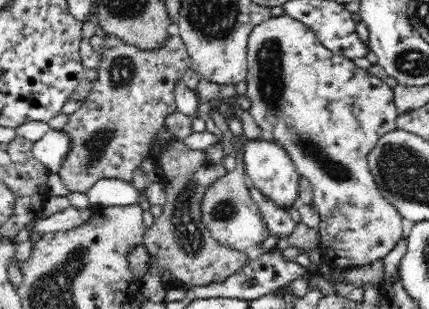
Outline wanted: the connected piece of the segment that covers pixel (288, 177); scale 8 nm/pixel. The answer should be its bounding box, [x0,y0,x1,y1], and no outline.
[243,138,300,211]

